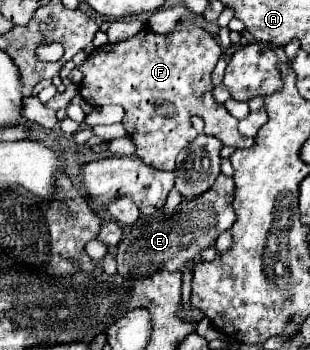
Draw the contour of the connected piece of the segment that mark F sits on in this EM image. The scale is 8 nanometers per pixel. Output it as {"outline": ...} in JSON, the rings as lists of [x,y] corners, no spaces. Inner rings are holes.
{"outline":[[[178,24],[176,30],[166,36],[142,30],[130,40],[104,44],[86,58],[80,66],[84,72],[80,96],[92,106],[124,106],[126,116],[122,124],[136,142],[136,156],[158,170],[172,172],[178,152],[196,138],[196,130],[190,122],[192,116],[200,116],[204,120],[204,134],[222,140],[224,146],[254,146],[254,138],[238,132],[238,120],[230,116],[226,106],[212,100],[210,74],[222,54],[224,50],[218,42],[196,24]]]}

